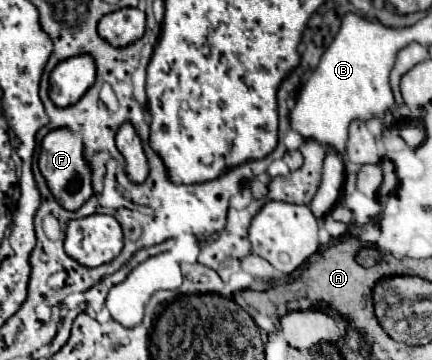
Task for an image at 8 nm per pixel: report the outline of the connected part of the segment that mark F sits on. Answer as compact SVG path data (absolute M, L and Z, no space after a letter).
M52 130L42 142L40 148L40 158L38 158L38 168L42 176L46 178L46 184L50 192L54 194L56 202L64 206L70 212L76 212L90 196L92 196L92 186L90 186L90 168L86 166L82 158L82 142L72 130Z

